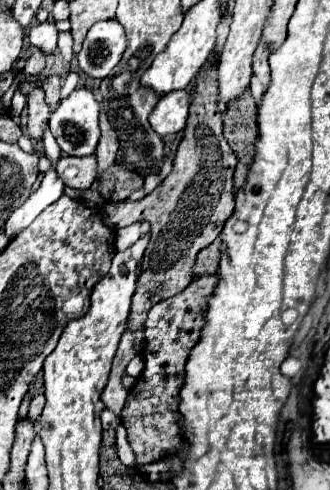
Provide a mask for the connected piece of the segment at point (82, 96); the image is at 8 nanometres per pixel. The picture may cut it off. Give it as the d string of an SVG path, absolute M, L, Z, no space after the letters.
M77 87L73 93L69 93L69 97L61 99L57 109L49 117L49 129L65 155L75 155L75 157L93 155L101 135L99 133L99 103L93 91L87 87Z

